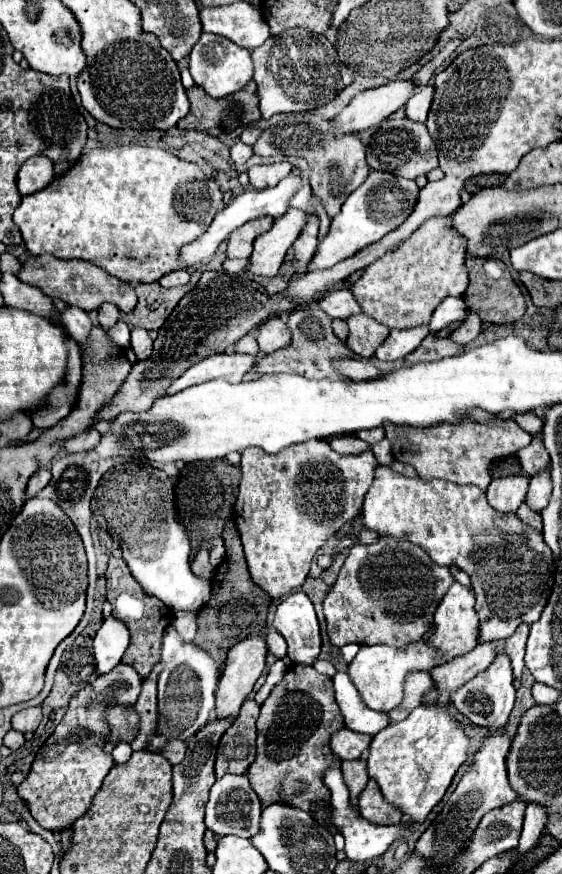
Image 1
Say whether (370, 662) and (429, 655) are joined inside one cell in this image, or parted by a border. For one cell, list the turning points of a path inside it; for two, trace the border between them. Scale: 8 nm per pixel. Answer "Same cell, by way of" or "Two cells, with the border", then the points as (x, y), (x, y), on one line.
Same cell, by way of (374, 659), (389, 658)

